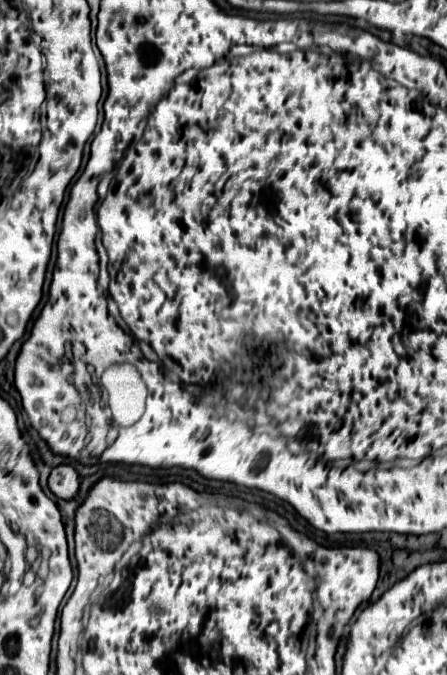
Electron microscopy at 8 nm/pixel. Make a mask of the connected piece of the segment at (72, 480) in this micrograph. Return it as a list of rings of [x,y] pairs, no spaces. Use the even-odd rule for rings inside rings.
[[[60,464],[56,468],[52,468],[50,472],[50,478],[48,478],[48,486],[50,490],[58,496],[58,498],[64,498],[64,500],[70,500],[76,496],[78,492],[78,474],[72,466],[68,464]]]

